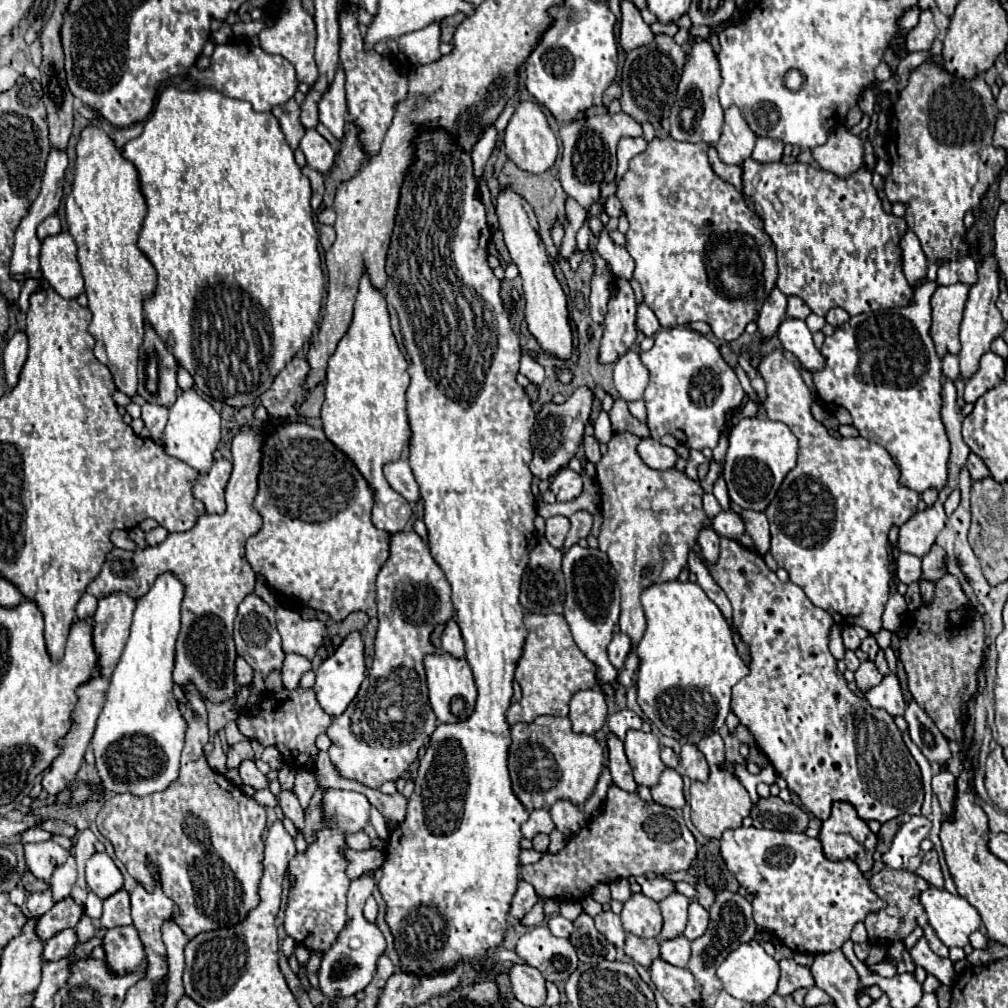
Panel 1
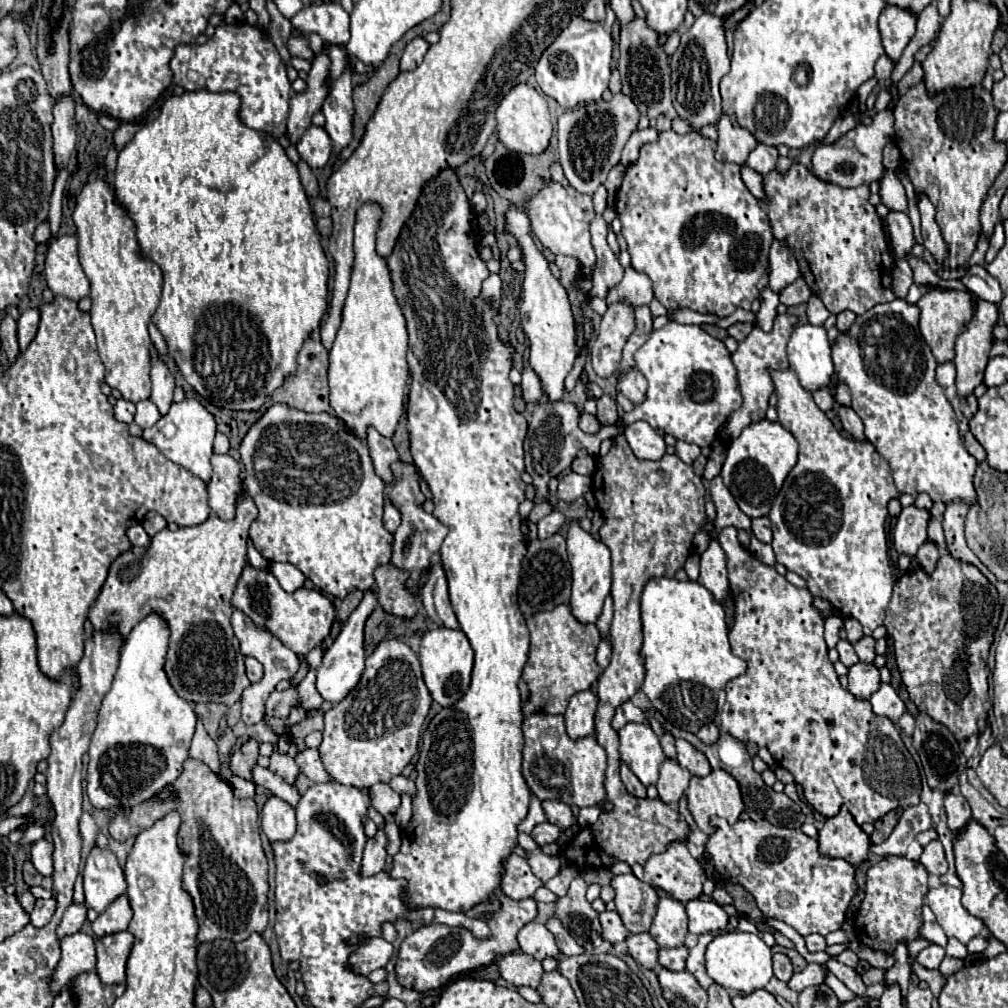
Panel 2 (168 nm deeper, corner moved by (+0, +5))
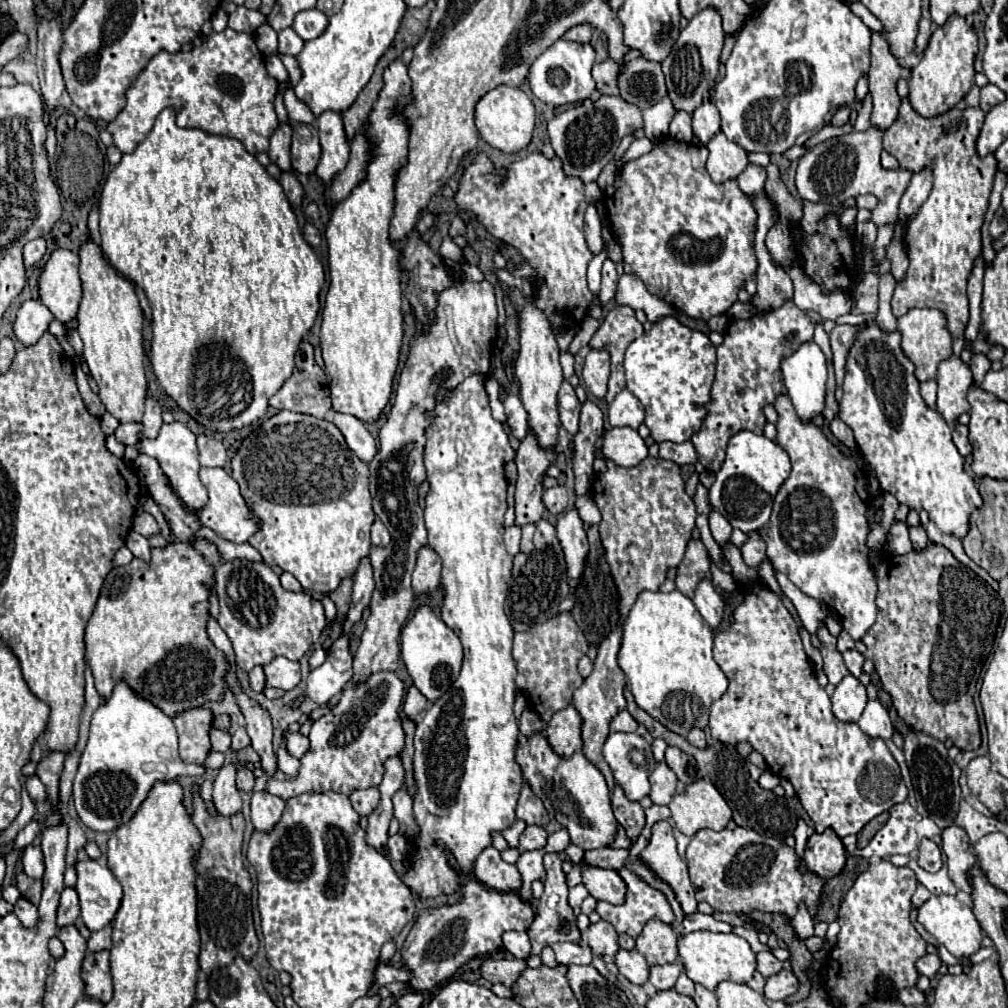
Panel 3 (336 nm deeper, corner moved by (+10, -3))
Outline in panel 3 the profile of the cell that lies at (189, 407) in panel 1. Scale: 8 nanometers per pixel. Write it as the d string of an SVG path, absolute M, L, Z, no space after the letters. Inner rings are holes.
M171 422L171 424L163 424L159 430L157 438L141 438L137 444L127 446L125 448L125 460L137 460L137 454L147 454L151 458L155 458L159 462L159 466L163 468L165 476L169 478L169 482L177 488L179 496L191 506L201 510L207 502L207 490L199 480L199 450L197 450L197 436L181 422Z

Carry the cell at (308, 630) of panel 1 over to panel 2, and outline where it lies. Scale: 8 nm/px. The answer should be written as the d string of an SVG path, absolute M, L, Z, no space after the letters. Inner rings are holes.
M251 564L243 568L231 604L245 616L249 616L257 626L267 628L273 636L277 636L287 648L291 648L299 656L307 654L311 648L321 644L321 640L329 634L331 624L335 620L335 608L325 594L305 586L289 594L279 586L277 578L269 572L269 568L257 570Z

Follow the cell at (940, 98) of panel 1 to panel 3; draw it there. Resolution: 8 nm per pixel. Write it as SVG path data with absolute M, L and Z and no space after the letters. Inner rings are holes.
M903 98L897 120L893 122L893 126L885 130L885 136L883 136L883 148L889 154L893 154L901 168L912 170L913 173L923 168L929 168L933 172L933 190L925 200L925 204L921 206L921 210L917 212L917 216L909 222L903 238L907 256L909 256L909 270L905 280L899 282L895 288L895 294L891 300L893 314L899 318L907 314L907 310L911 308L939 308L947 316L947 328L953 334L953 338L963 336L963 330L969 320L965 286L967 286L969 272L973 268L973 260L981 252L981 226L983 226L983 216L987 212L987 200L993 188L993 178L997 172L997 160L993 154L985 158L977 154L975 144L977 144L977 134L981 132L983 120L985 120L985 112L981 108L961 110L957 106L935 118L923 118L911 108L909 100Z

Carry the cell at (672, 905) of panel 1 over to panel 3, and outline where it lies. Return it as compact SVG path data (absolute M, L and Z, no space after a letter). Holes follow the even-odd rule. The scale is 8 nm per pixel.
M653 918L637 936L637 950L647 958L649 966L677 960L677 932L673 926Z

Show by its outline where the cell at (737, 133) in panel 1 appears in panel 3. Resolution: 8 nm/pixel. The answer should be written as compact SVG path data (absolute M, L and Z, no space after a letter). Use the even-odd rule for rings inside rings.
M717 132L709 140L707 148L709 148L707 170L713 182L725 182L729 178L737 178L749 164L747 152L735 142L729 142L723 132Z

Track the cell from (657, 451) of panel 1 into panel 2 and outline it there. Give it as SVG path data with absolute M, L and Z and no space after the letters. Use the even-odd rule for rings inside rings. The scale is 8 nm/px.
M647 422L629 424L623 430L623 436L639 460L659 460L665 454L663 438Z

